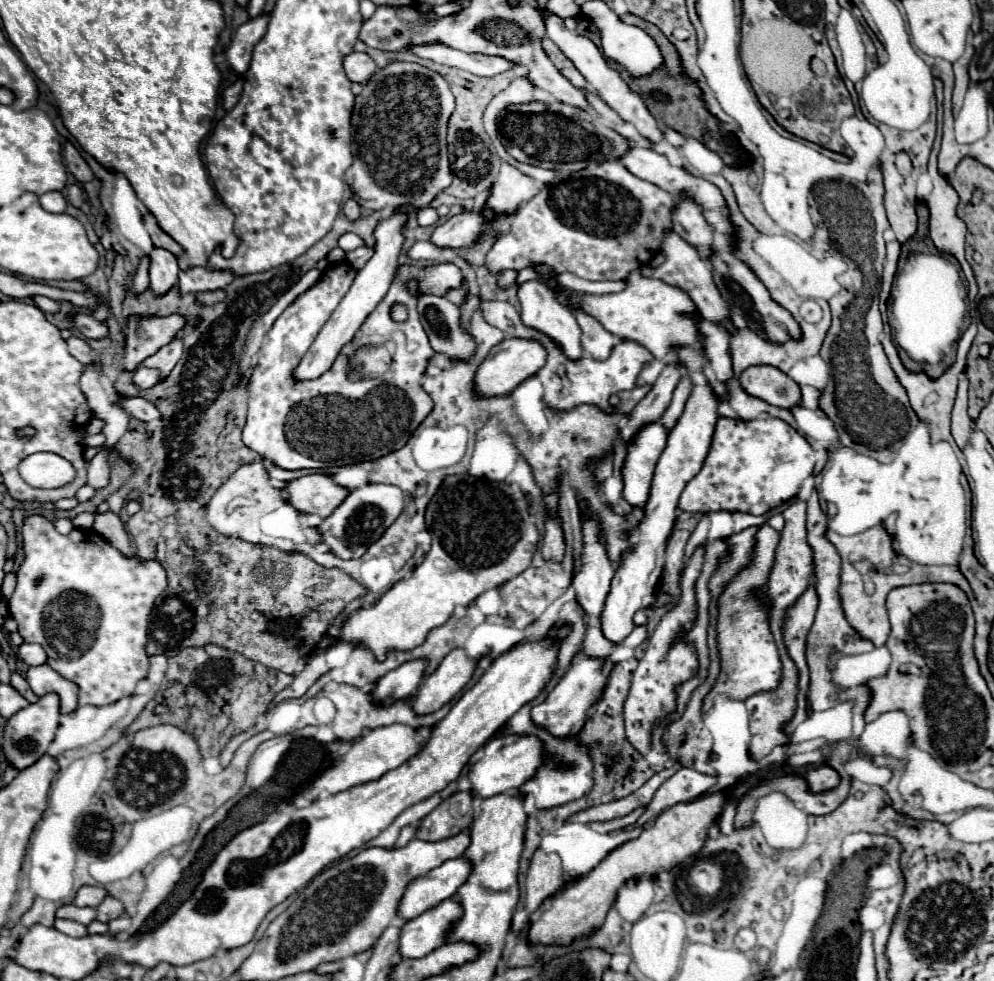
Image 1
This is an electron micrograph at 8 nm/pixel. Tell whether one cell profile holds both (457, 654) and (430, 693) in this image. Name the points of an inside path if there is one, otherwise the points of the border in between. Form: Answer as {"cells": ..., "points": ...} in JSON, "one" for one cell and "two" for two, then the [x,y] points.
{"cells":"one","points":[[442,673]]}

